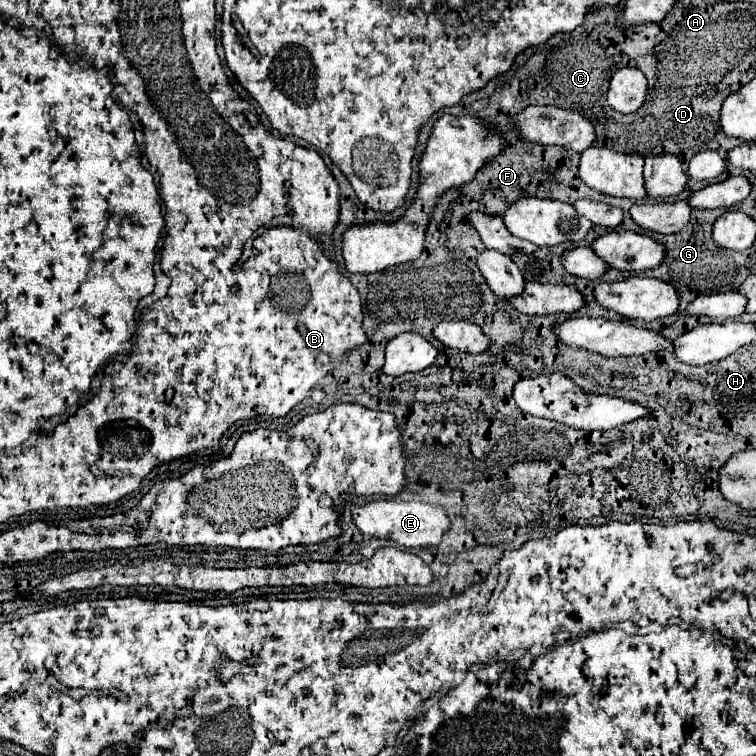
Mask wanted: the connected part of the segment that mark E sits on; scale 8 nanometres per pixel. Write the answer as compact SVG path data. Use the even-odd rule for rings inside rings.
M373 501L367 505L355 505L351 509L353 523L365 537L381 537L391 539L405 547L427 547L437 545L441 535L449 529L449 517L445 509L429 503L413 503L413 501Z

